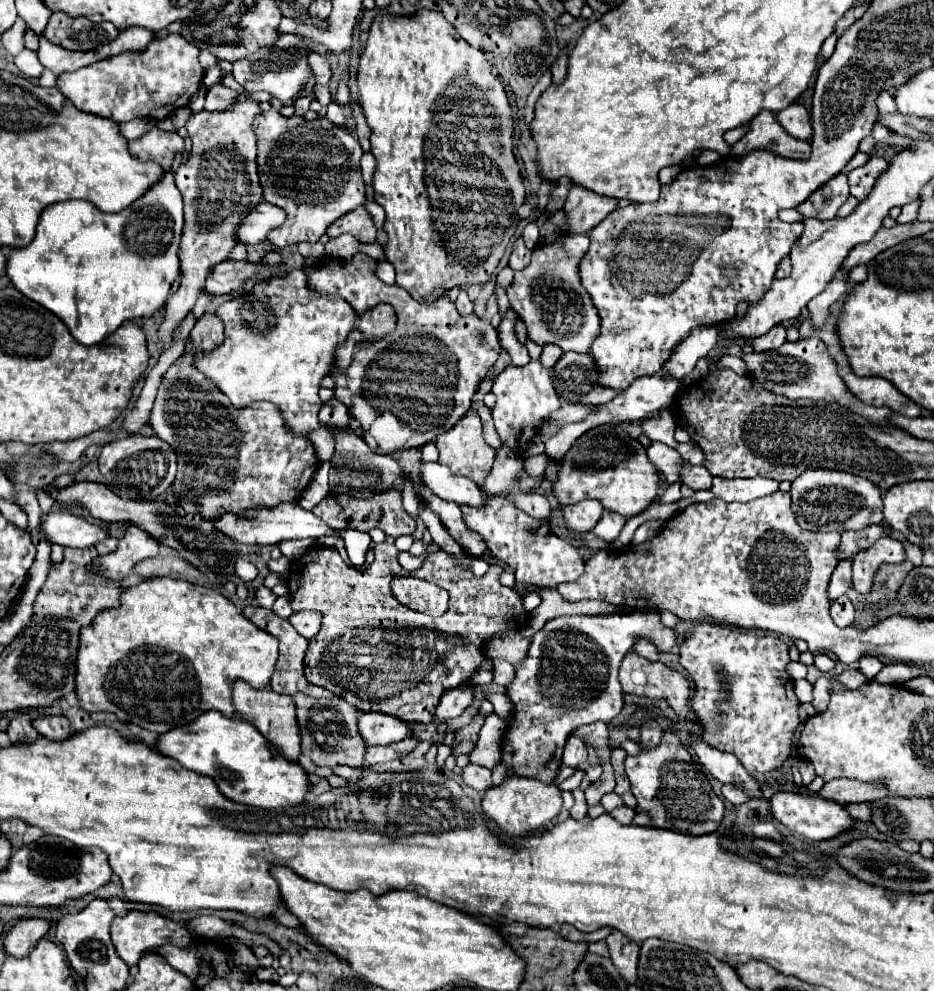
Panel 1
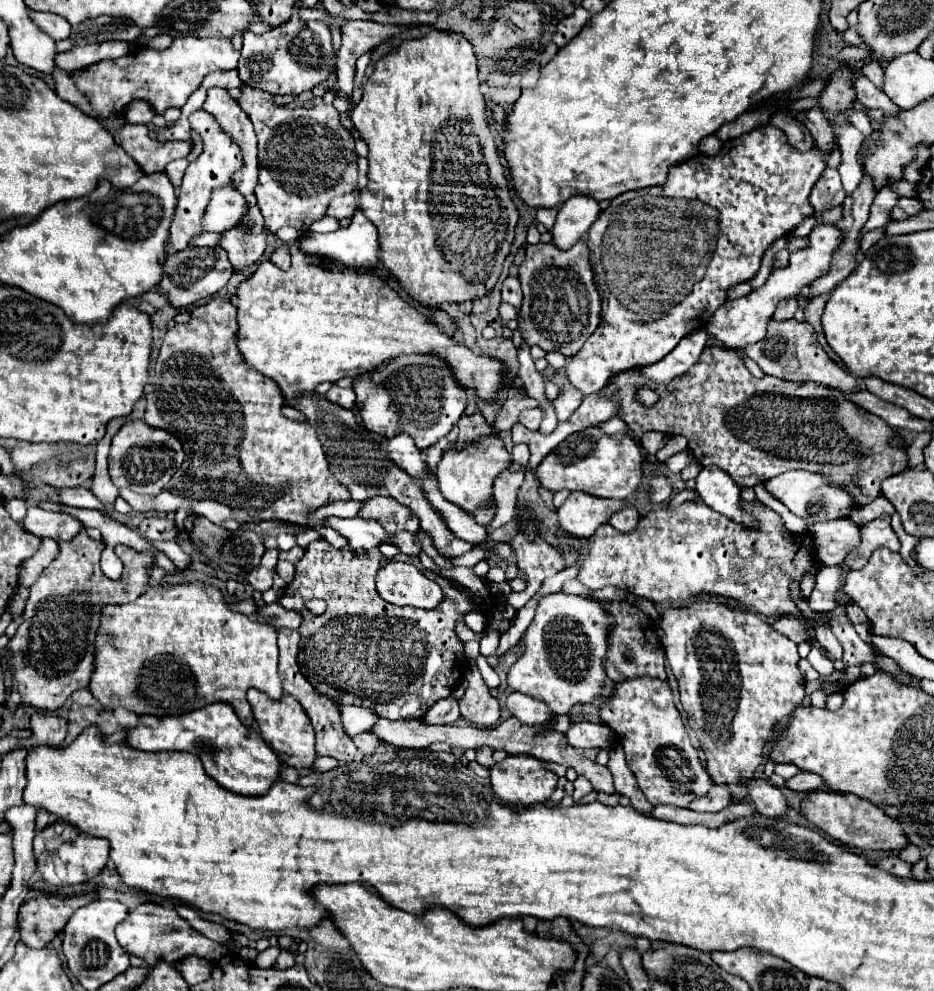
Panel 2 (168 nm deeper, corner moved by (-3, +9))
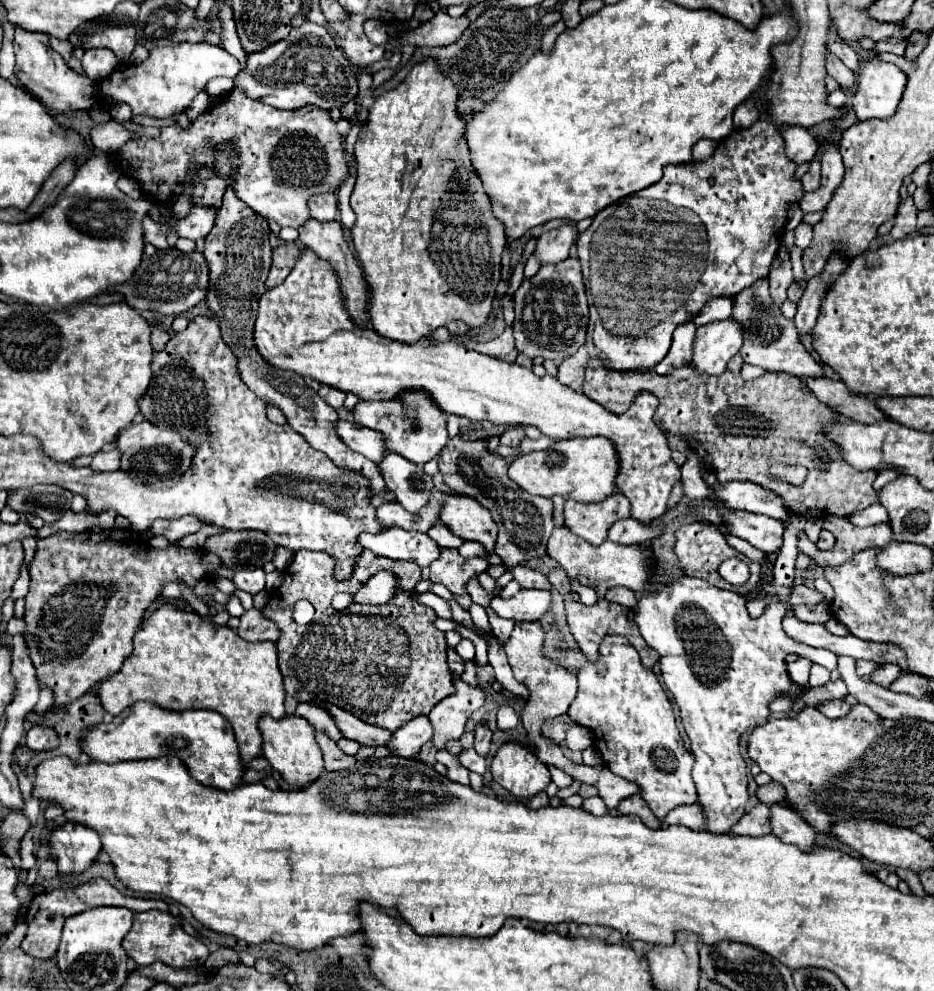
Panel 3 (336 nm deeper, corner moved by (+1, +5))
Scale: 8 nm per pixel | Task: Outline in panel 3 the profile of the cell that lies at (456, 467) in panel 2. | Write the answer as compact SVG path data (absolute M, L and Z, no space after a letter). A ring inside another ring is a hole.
M446 495L440 521L464 541L478 541L486 551L494 551L498 527L486 507L464 495Z

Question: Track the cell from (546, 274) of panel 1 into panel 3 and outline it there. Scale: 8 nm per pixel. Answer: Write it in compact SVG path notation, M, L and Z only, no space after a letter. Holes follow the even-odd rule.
M566 259L558 265L542 265L530 279L522 281L514 295L514 339L516 349L528 357L564 359L578 351L584 343L588 325L588 303L582 283L582 271L578 259Z

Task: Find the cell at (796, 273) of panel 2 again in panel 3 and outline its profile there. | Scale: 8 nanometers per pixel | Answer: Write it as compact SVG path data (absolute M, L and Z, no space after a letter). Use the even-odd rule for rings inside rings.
M732 319L714 321L696 329L690 365L698 375L720 375L742 347L742 327Z

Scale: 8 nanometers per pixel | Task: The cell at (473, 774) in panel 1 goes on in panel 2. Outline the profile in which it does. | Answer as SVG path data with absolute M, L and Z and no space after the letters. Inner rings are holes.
M480 747L480 749L476 749L476 761L478 761L482 767L490 769L490 767L494 765L494 759L492 759L492 749L490 749L490 747Z

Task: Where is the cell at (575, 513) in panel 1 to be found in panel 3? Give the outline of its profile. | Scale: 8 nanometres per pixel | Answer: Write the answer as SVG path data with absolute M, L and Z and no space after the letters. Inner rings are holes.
M612 493L602 503L574 503L566 501L564 517L566 527L590 545L602 545L608 529L618 519L630 515L630 503L622 493Z

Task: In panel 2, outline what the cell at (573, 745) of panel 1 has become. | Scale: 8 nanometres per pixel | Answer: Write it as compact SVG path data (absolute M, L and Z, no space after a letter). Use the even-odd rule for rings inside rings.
M580 721L580 723L570 725L570 729L566 733L566 739L568 739L568 745L572 745L576 749L592 749L592 747L606 749L606 745L614 743L616 735L604 723Z

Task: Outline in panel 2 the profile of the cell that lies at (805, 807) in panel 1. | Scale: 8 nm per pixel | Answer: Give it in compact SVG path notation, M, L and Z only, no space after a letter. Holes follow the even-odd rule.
M822 789L804 793L804 797L800 801L800 815L804 815L820 831L828 833L834 841L840 841L848 847L898 851L908 843L906 835L902 833L902 827L892 817L888 817L878 805L874 805L858 795L822 791Z

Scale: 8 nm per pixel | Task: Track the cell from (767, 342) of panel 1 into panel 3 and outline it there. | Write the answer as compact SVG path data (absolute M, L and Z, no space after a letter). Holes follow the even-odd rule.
M782 261L778 267L772 267L768 281L770 281L770 295L772 295L774 303L780 305L782 301L786 301L786 291L790 287L790 283L794 281L790 261Z

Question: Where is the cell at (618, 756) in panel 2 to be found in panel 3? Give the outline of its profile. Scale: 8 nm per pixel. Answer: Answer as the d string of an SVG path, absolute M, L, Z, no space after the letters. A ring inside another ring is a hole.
M632 795L624 801L620 801L618 811L622 815L636 815L642 819L642 823L650 829L660 829L660 819L654 817L654 813L650 811L650 807L646 807L646 801L640 795Z

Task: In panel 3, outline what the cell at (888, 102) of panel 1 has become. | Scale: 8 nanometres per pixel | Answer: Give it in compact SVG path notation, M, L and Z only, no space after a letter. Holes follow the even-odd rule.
M830 23L830 27L828 27L828 49L844 63L844 65L848 65L852 71L856 71L858 69L858 55L854 53L854 49L850 47L850 45L846 45L840 37L838 37L838 31L834 31L834 25Z

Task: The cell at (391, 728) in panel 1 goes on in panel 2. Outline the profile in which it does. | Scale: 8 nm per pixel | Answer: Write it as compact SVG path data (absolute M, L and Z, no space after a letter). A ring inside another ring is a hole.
M340 705L342 713L342 725L344 731L352 737L358 733L370 733L370 727L374 727L374 719L380 719L380 715L366 707L354 707L354 705Z

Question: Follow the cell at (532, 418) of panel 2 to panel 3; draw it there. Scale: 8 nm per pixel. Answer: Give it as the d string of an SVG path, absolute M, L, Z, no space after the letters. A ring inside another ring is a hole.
M516 427L516 429L510 429L510 431L506 431L502 437L500 437L500 445L510 445L510 447L514 447L514 455L518 455L520 453L520 437L524 435L524 431L520 429L520 427Z

